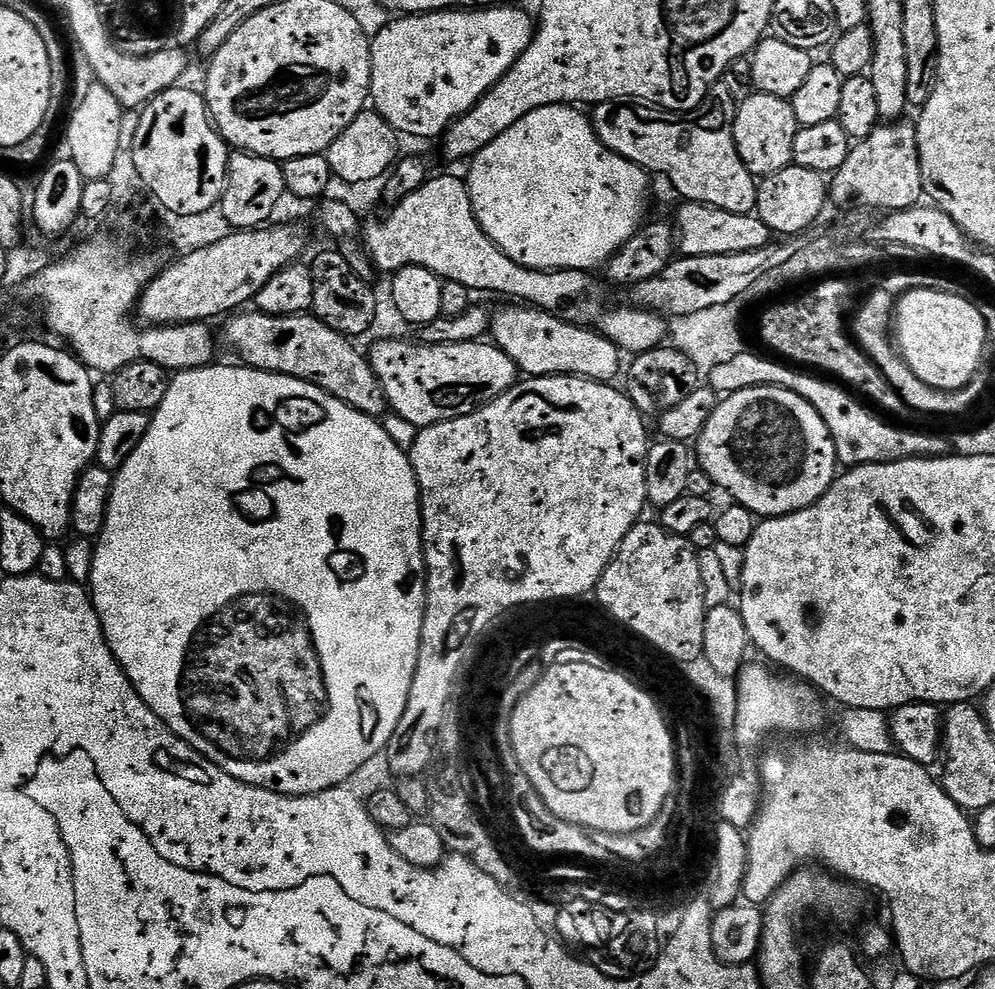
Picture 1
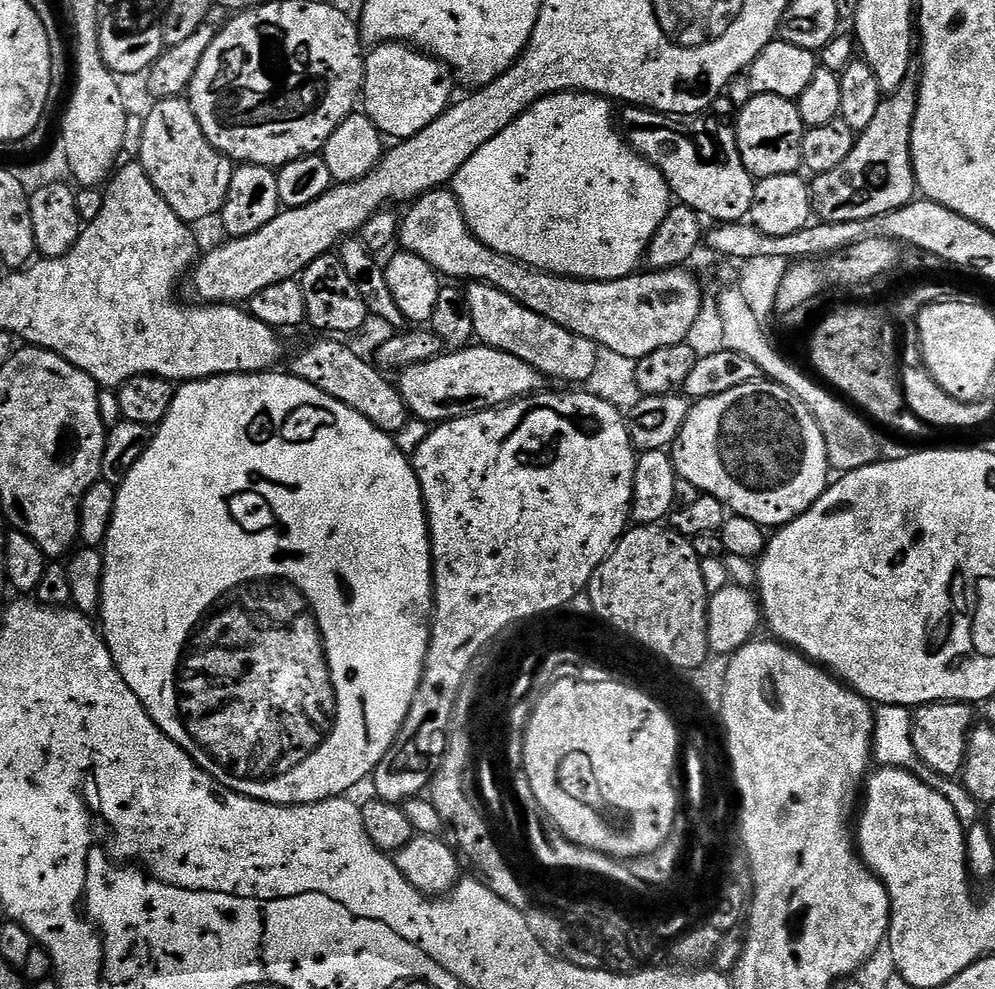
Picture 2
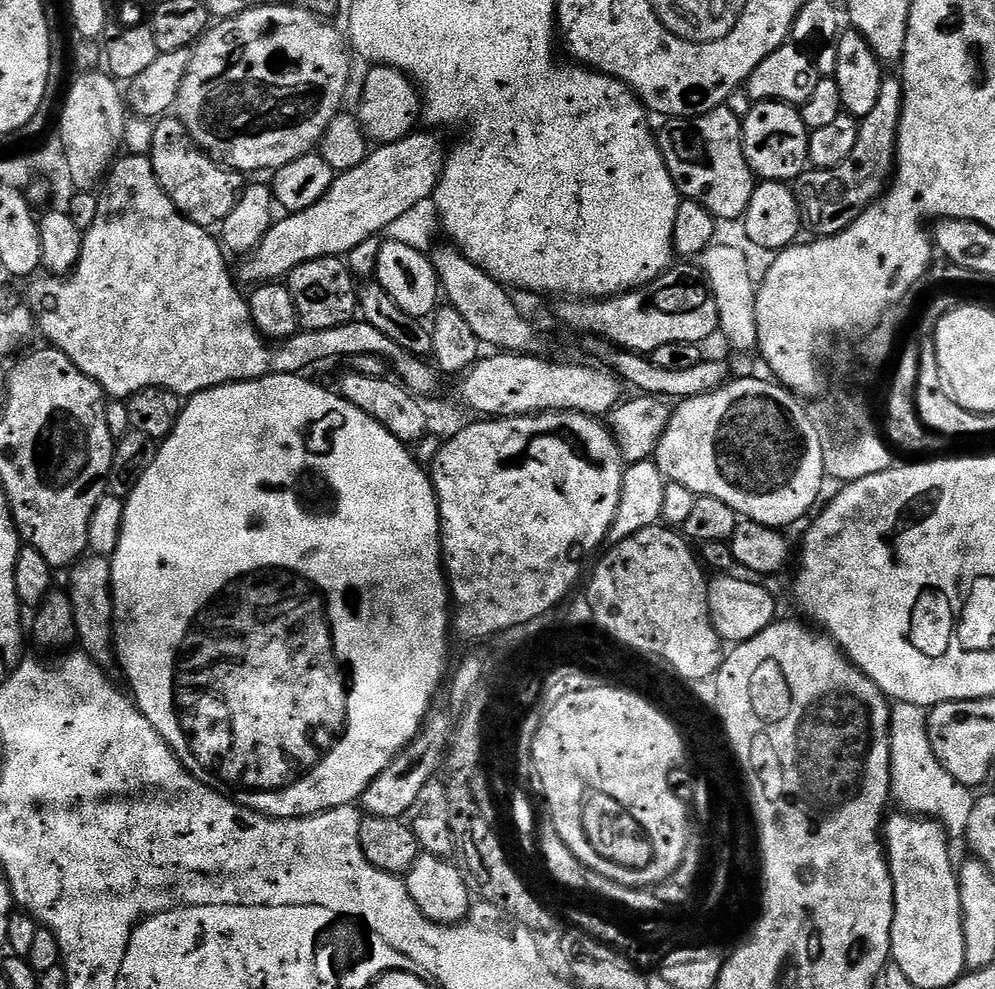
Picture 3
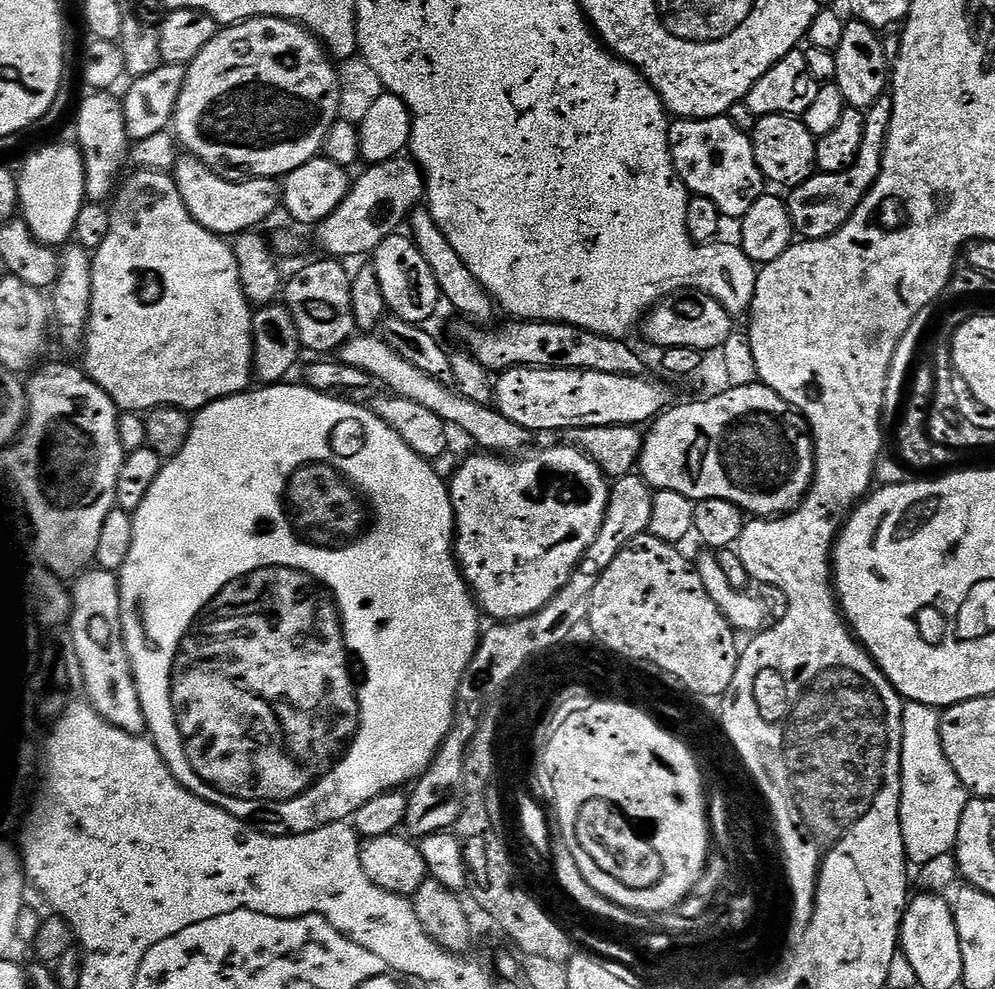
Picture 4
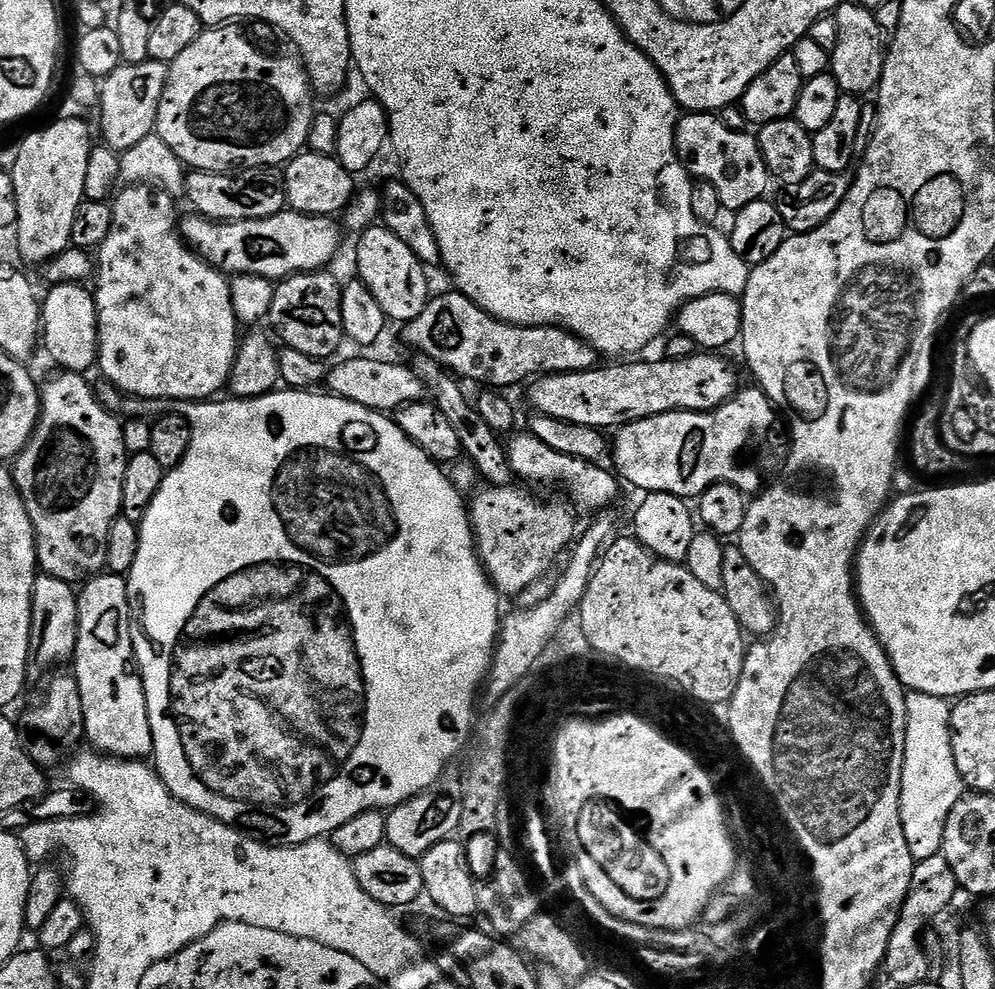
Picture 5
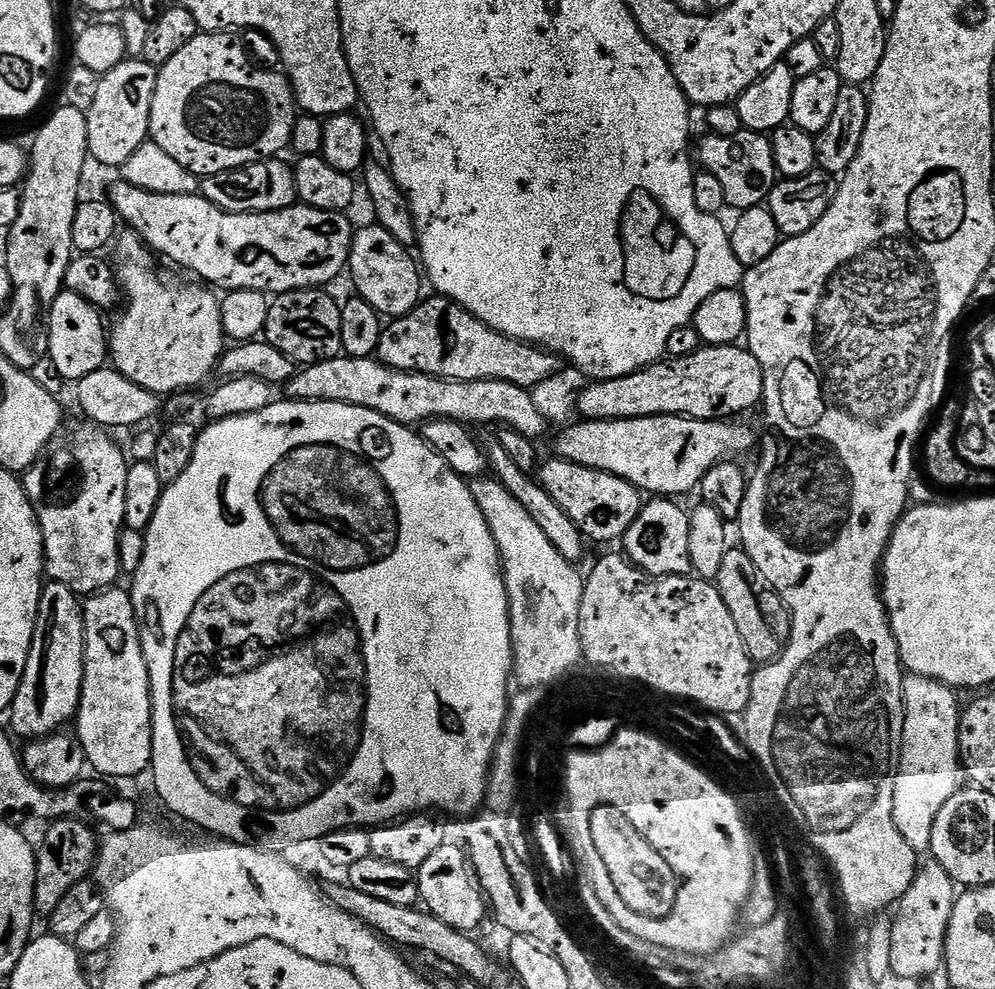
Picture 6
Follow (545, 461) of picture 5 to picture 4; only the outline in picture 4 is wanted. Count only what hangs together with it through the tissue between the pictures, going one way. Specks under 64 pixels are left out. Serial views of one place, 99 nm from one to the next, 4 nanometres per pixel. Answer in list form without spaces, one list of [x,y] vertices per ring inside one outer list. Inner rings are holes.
[[[352,334],[339,345],[338,350],[338,358],[343,364],[362,370],[373,381],[381,380],[391,395],[410,398],[410,402],[419,402],[420,405],[426,406],[426,410],[438,414],[438,418],[442,418],[445,424],[453,429],[461,428],[474,443],[484,447],[481,449],[494,454],[512,454],[529,447],[530,433],[522,426],[518,426],[518,422],[510,422],[510,418],[496,411],[495,407],[471,401],[457,392],[455,387],[447,384],[447,388],[438,377],[431,376],[433,373],[429,369],[419,368],[413,362],[402,358],[402,355],[398,354],[396,349],[392,349],[381,335]]]

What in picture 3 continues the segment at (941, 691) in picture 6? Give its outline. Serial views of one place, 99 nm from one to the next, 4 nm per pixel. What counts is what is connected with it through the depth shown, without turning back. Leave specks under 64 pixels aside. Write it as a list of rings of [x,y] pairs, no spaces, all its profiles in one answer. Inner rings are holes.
[[[892,704],[890,722],[890,770],[892,796],[903,811],[937,820],[949,837],[967,837],[970,810],[974,803],[973,789],[962,786],[938,762],[928,734],[928,712],[917,704]]]

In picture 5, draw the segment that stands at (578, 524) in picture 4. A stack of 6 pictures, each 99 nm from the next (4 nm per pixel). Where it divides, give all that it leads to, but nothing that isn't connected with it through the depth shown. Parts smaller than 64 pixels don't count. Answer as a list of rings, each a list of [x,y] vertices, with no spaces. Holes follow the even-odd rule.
[[[484,486],[470,500],[476,555],[479,556],[484,571],[488,573],[489,580],[495,584],[497,593],[512,598],[519,597],[521,592],[537,583],[555,562],[556,555],[573,543],[578,532],[566,505],[543,504],[516,487]]]

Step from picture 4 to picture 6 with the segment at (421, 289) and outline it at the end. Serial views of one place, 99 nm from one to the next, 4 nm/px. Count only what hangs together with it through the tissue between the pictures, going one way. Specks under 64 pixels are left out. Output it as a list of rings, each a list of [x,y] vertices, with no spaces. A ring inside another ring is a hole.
[[[375,222],[369,224],[369,228],[357,227],[355,229],[352,237],[352,253],[348,256],[347,271],[352,272],[352,284],[356,287],[355,295],[361,300],[370,302],[370,306],[374,306],[374,310],[380,313],[381,317],[395,318],[404,316],[416,309],[417,304],[422,299],[422,293],[420,293],[420,280],[422,284],[421,269],[418,267],[413,253],[411,256],[408,253],[411,251],[405,245],[400,244],[398,238],[394,238],[394,234],[390,234]]]

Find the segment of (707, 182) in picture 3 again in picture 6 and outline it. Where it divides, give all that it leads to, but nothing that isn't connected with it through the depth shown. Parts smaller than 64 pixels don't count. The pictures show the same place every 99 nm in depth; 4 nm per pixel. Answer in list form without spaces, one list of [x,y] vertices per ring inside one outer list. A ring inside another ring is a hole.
[[[747,130],[730,138],[711,134],[705,137],[700,144],[700,160],[704,163],[701,165],[703,171],[718,178],[718,183],[726,194],[727,207],[736,208],[735,210],[761,207],[771,194],[772,187],[778,182],[771,139],[765,133]]]

